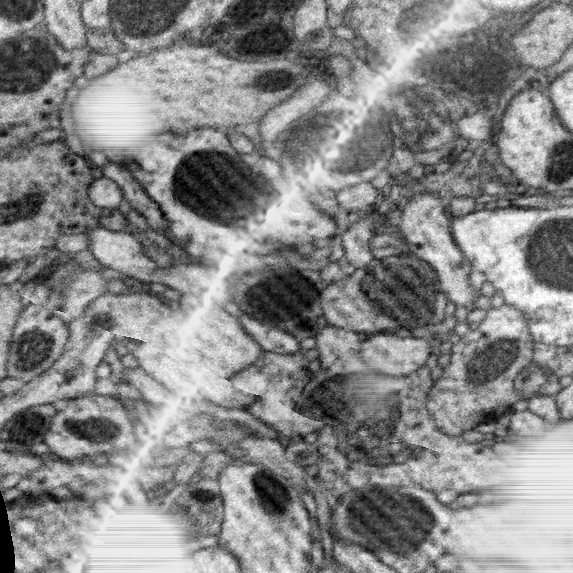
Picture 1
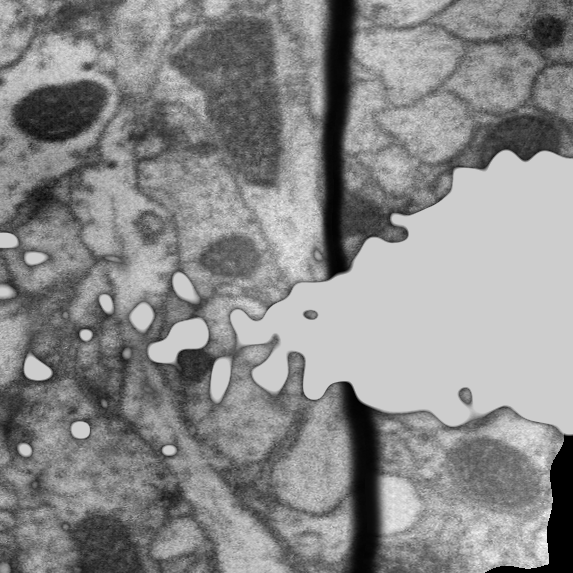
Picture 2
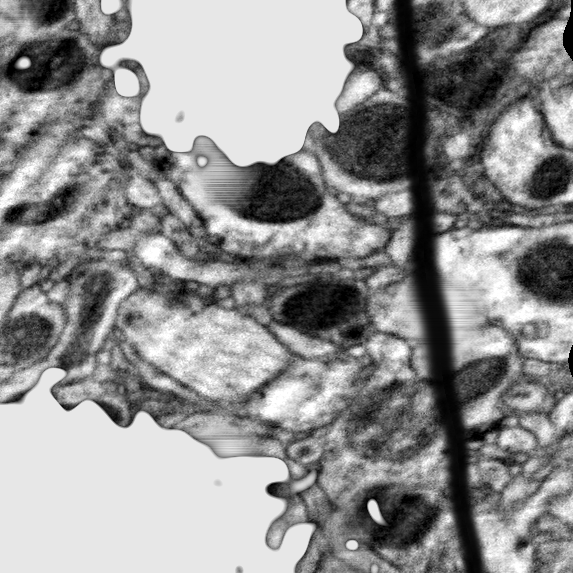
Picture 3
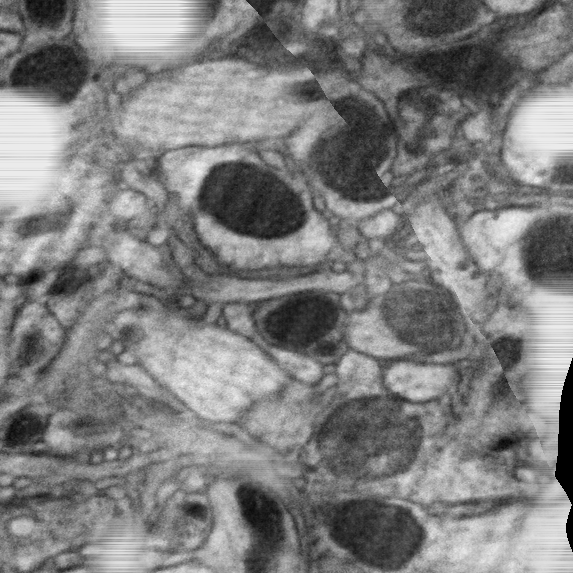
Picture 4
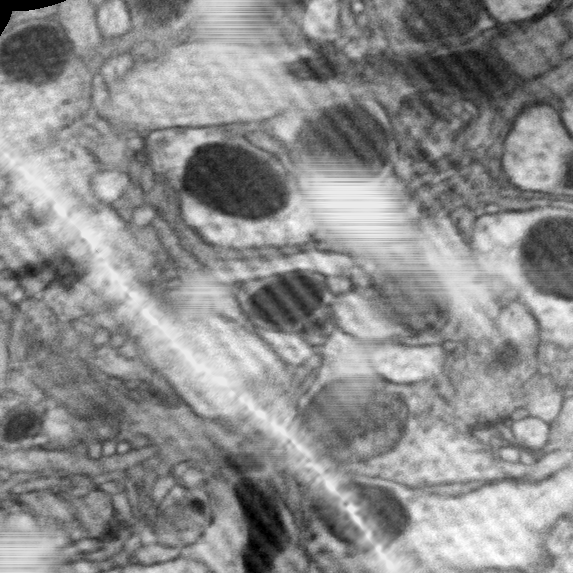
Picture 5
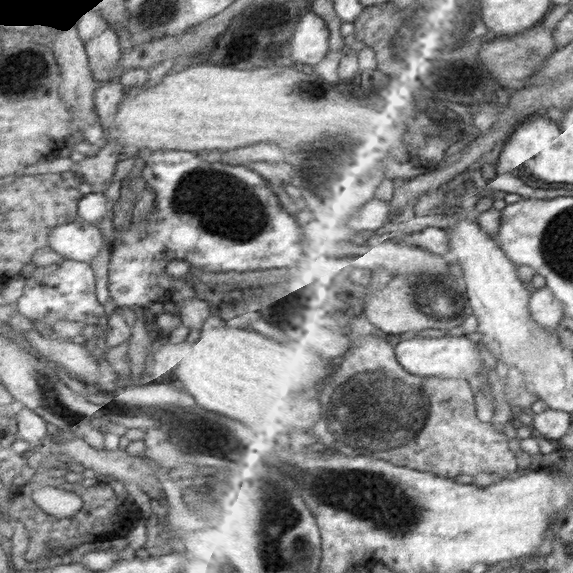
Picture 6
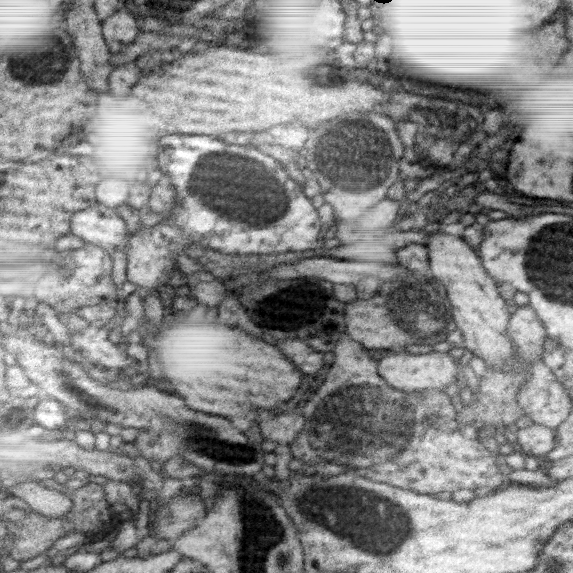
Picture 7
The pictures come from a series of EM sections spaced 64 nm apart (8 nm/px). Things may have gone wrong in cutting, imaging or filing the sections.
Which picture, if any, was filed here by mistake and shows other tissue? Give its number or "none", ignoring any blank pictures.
2

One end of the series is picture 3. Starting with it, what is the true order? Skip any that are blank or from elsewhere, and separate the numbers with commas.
3, 1, 4, 5, 7, 6

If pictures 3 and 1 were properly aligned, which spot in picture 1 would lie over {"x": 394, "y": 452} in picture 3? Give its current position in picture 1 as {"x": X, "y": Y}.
{"x": 385, "y": 456}

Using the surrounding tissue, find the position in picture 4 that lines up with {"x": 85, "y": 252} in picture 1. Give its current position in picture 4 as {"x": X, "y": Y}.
{"x": 114, "y": 264}

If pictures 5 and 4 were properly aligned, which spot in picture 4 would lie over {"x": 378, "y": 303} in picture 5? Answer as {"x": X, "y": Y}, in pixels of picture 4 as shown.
{"x": 392, "y": 322}

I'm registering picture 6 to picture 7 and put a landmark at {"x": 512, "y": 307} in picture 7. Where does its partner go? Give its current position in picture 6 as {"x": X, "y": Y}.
{"x": 529, "y": 291}

